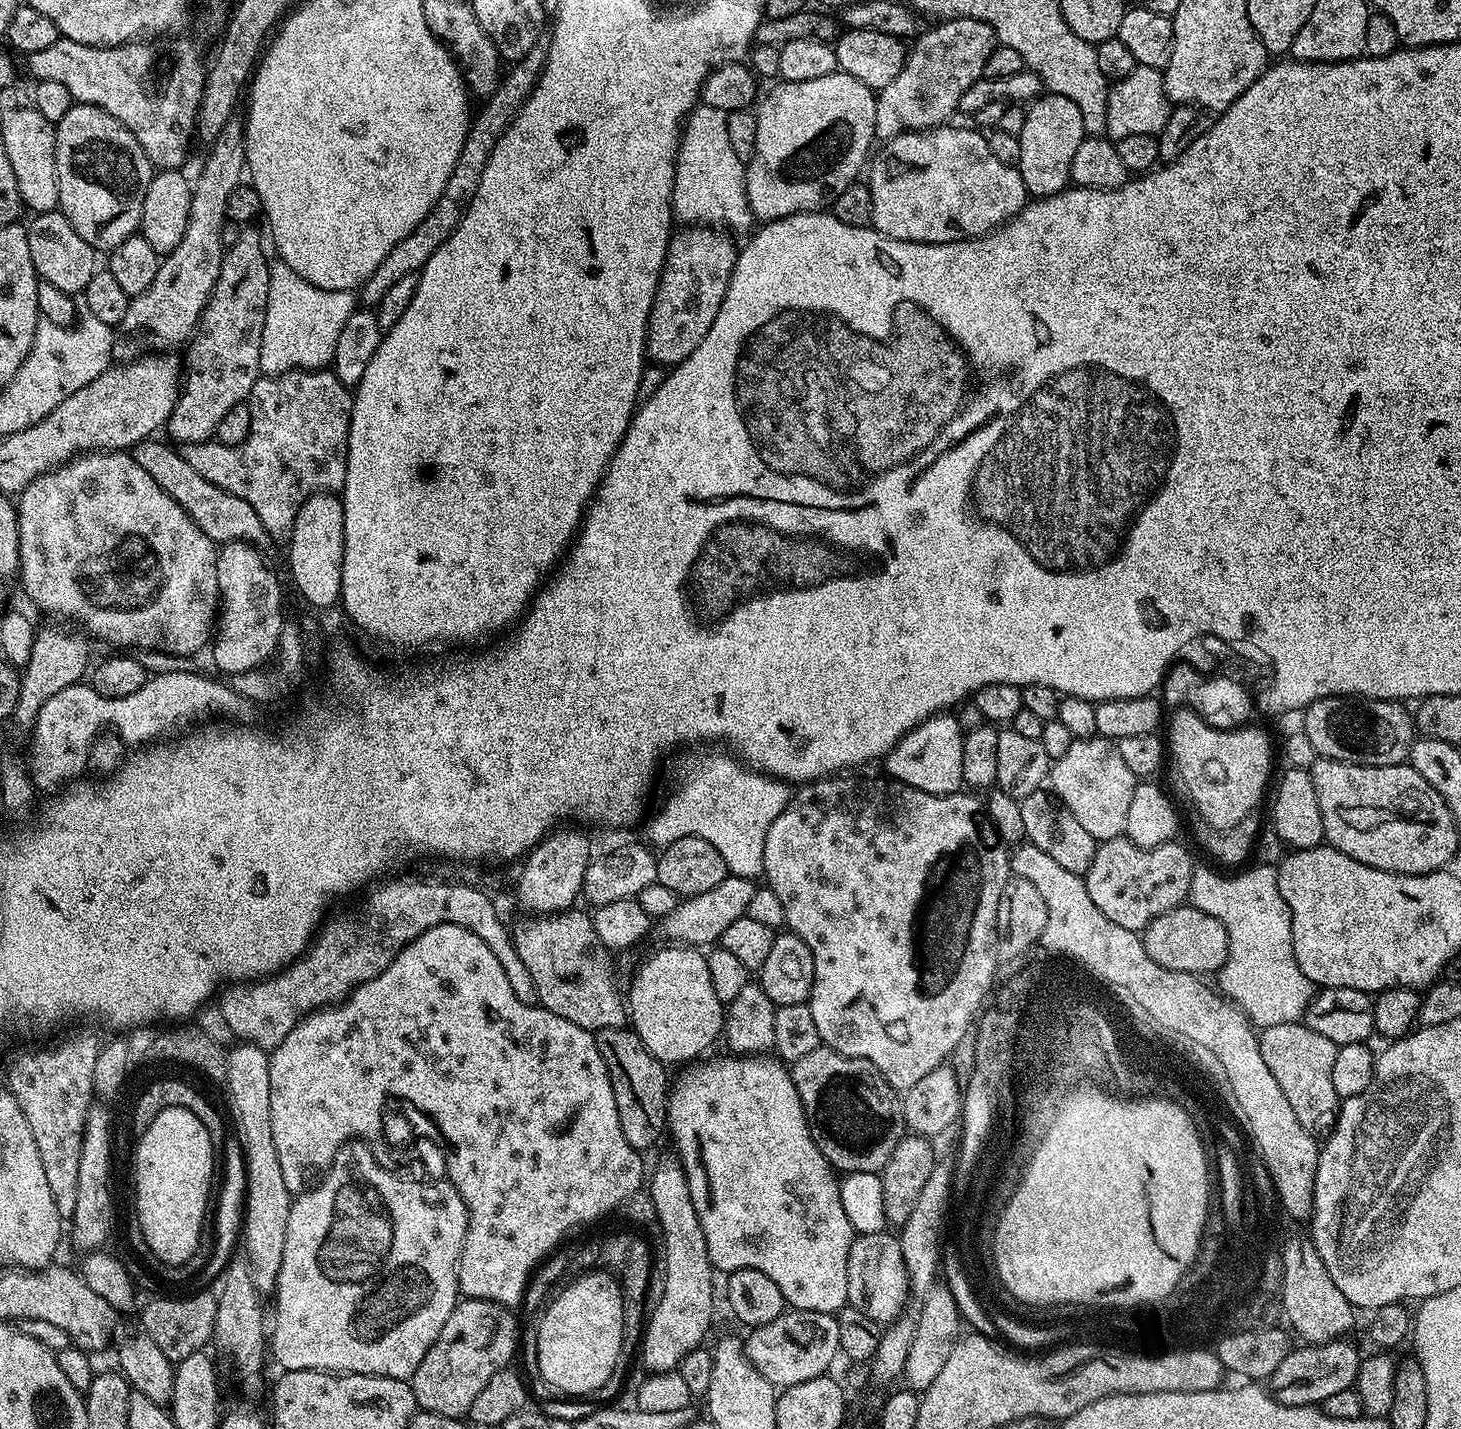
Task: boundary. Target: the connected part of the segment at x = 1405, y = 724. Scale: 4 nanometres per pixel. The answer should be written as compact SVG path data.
M1327 696L1303 709L1302 731L1314 742L1317 757L1325 760L1345 760L1347 764L1394 766L1405 763L1412 749L1414 720L1403 703L1394 700L1369 700L1359 696Z

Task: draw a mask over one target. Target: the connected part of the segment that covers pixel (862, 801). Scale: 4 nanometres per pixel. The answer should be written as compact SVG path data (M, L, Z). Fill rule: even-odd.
M840 774L835 778L813 780L793 791L792 799L784 807L782 814L778 814L778 818L774 818L774 823L771 824L769 833L766 834L763 879L766 881L766 887L774 890L774 894L778 894L778 899L782 902L782 910L786 910L784 923L787 931L794 933L798 938L802 938L802 942L806 942L806 946L810 946L810 954L814 958L814 986L812 987L811 997L807 1001L807 1006L814 1014L814 1022L818 1025L821 1041L827 1047L834 1049L836 1052L841 1052L844 1056L868 1060L883 1074L890 1086L897 1090L906 1090L910 1086L914 1086L914 1082L922 1082L922 1078L926 1078L926 1074L930 1074L930 1070L941 1067L947 1061L944 1059L960 1043L965 1043L964 1024L968 1024L968 1016L973 1016L973 1009L980 1005L980 996L984 996L984 991L988 989L988 980L997 980L996 945L1000 942L1000 936L996 933L996 927L998 926L998 898L1002 898L1002 890L1006 887L1010 875L1010 852L996 833L995 826L992 825L992 819L990 819L986 811L985 801L981 797L979 800L976 797L979 795L973 794L971 791L961 790L950 794L930 794L926 790L906 786L900 780L855 780L852 776L855 775Z

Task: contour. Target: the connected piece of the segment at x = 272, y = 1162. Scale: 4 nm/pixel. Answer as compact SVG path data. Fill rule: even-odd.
M247 1042L237 1043L227 1049L228 1061L226 1062L226 1078L223 1083L228 1087L228 1108L232 1111L230 1124L234 1127L234 1133L241 1150L244 1152L245 1182L247 1195L244 1201L242 1248L244 1246L246 1259L256 1291L261 1294L275 1293L278 1274L282 1266L282 1250L286 1246L286 1222L290 1218L293 1193L288 1193L289 1177L284 1175L284 1166L278 1158L278 1150L274 1146L274 1130L270 1130L270 1062L269 1053L256 1044Z

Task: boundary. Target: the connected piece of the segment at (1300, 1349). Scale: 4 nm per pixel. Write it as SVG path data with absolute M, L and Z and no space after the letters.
M1341 1338L1325 1344L1304 1344L1303 1346L1293 1347L1292 1351L1286 1354L1286 1358L1282 1358L1282 1366L1278 1366L1278 1370L1274 1370L1274 1374L1270 1378L1270 1385L1272 1384L1270 1395L1286 1406L1311 1408L1320 1406L1324 1399L1333 1397L1334 1394L1351 1389L1356 1383L1362 1352L1359 1352L1350 1341L1351 1339Z

